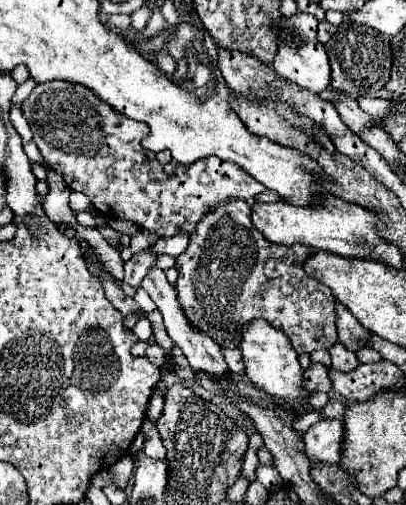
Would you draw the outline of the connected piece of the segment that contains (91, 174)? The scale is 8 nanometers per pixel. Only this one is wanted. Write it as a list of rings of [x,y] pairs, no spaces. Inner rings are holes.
[[[68,81],[36,85],[32,95],[28,95],[28,99],[22,103],[22,113],[32,129],[32,141],[40,149],[46,163],[66,179],[68,189],[84,193],[104,217],[132,221],[138,227],[156,233],[158,237],[192,233],[204,213],[212,211],[216,205],[228,203],[230,199],[252,199],[264,191],[264,185],[248,177],[248,173],[244,173],[238,165],[220,161],[218,157],[200,159],[194,165],[178,167],[178,173],[168,175],[156,161],[154,153],[146,151],[140,143],[148,135],[148,125],[118,115],[82,85],[72,85]]]

